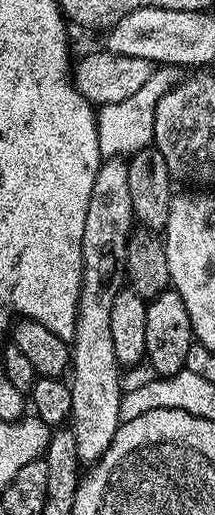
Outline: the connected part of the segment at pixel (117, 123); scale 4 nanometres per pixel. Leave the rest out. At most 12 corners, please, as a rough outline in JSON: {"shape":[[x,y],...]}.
{"shape":[[162,64],[123,103],[96,110],[102,158],[153,145],[155,109],[183,79]]}

